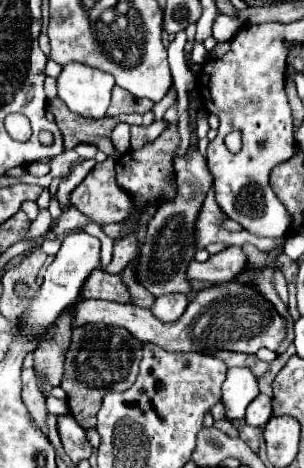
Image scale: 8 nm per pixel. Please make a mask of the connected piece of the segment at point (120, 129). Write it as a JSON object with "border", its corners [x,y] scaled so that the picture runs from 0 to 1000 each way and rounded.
{"border":[[[385,265],[372,278],[372,308],[391,325],[424,321],[424,269],[418,265]]]}

